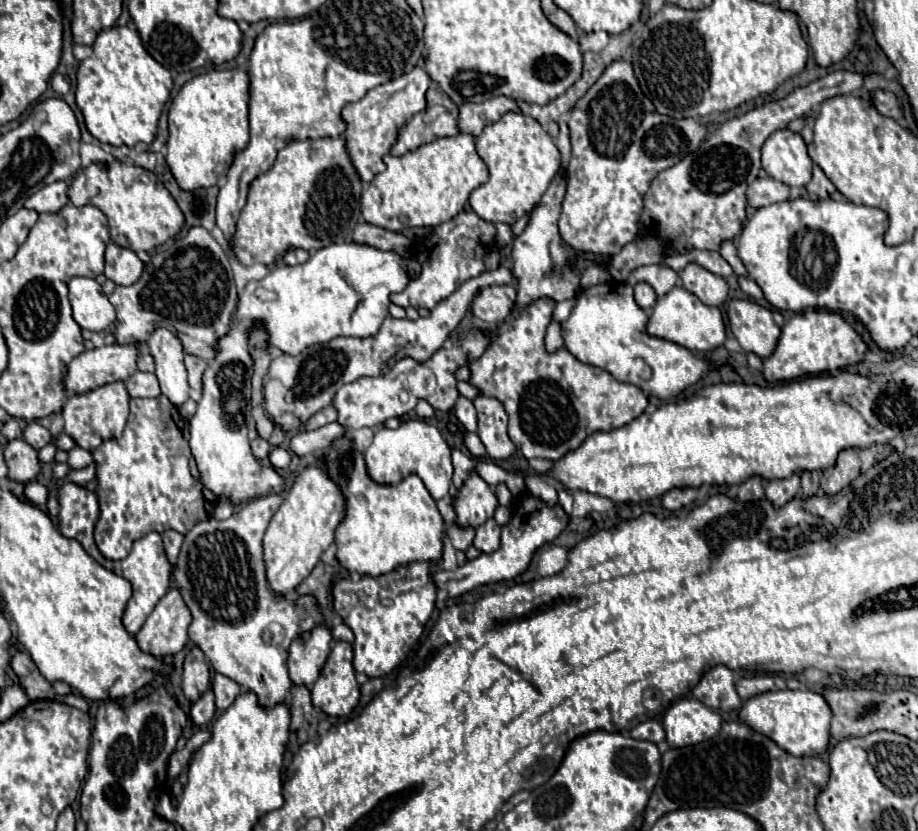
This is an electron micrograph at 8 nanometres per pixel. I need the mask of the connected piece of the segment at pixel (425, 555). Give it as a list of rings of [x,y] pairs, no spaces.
[[[349,435],[337,439],[321,459],[329,475],[341,487],[347,509],[345,519],[337,527],[337,561],[359,575],[379,577],[401,565],[413,561],[441,561],[443,555],[443,519],[437,505],[423,481],[417,475],[409,475],[399,485],[379,485],[367,475],[367,467],[361,453],[353,451]]]

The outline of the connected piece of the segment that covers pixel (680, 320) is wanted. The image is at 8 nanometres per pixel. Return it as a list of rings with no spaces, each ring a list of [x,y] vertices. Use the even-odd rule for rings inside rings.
[[[673,287],[669,293],[657,297],[657,303],[647,323],[647,333],[673,341],[691,351],[705,353],[717,349],[725,341],[725,323],[721,327],[721,311],[717,307],[703,305],[699,297],[687,291],[685,287]]]

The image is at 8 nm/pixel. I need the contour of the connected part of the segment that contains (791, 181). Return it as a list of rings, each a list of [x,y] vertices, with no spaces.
[[[781,129],[765,141],[761,149],[761,167],[769,177],[789,185],[791,189],[801,189],[811,179],[813,163],[801,135]]]

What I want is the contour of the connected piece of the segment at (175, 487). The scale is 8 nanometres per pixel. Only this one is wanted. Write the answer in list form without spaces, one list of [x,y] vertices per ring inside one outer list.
[[[165,395],[155,399],[131,399],[131,413],[123,435],[119,439],[105,439],[93,451],[99,481],[95,493],[101,505],[101,517],[95,525],[95,543],[99,551],[105,555],[105,559],[125,559],[125,555],[131,551],[131,543],[141,539],[149,531],[163,533],[165,529],[175,529],[185,535],[195,527],[195,523],[209,519],[209,513],[205,509],[203,485],[197,479],[193,479],[189,471],[191,449],[187,441],[187,421],[179,417],[183,425],[183,429],[179,429],[175,413],[177,409],[169,403],[169,399],[165,399]]]

